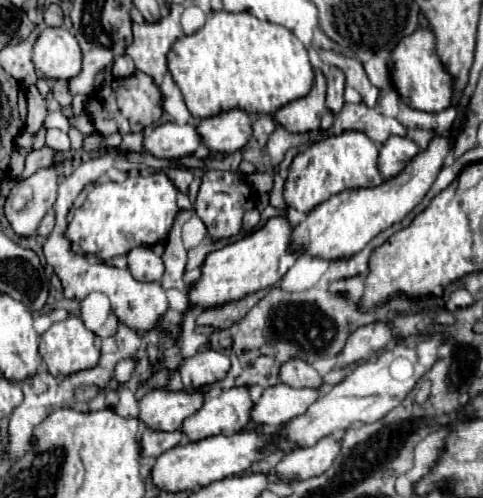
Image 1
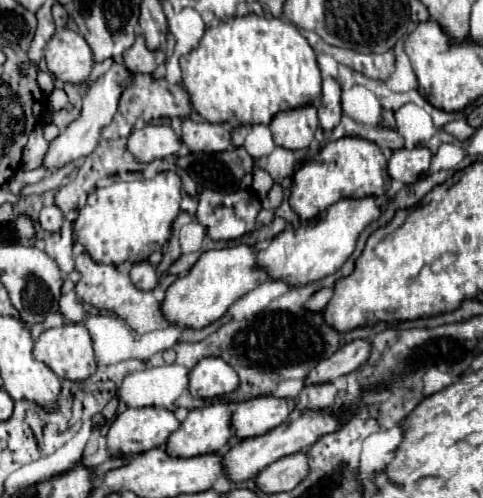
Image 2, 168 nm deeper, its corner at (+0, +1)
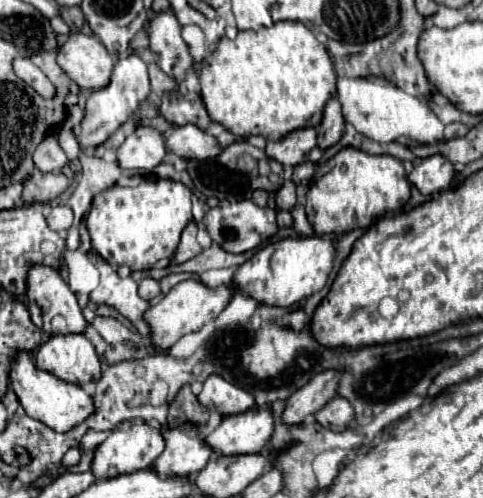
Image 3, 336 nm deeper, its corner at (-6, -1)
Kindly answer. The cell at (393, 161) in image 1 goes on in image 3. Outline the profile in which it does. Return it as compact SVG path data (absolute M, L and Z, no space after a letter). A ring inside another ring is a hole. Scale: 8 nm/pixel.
M434 154L420 162L414 162L412 172L408 174L408 182L414 184L422 194L432 196L442 192L454 184L454 166L448 158Z

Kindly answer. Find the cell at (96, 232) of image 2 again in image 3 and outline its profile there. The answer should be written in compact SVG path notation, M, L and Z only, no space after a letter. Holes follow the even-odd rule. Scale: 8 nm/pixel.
M168 178L144 180L134 188L114 186L96 194L86 218L92 248L110 264L150 270L158 260L172 258L182 230L192 220L190 196L186 184Z

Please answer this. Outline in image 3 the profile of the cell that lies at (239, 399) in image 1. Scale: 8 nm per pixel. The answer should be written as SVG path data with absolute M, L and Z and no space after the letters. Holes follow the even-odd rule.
M192 422L164 430L164 440L166 448L152 466L158 476L196 476L214 454Z

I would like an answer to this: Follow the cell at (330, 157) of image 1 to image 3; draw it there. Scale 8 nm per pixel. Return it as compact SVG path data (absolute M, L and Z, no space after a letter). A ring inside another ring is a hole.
M342 148L330 162L330 170L314 178L306 194L306 216L316 234L342 234L354 228L364 228L374 218L400 212L410 198L410 184L402 162L394 156L374 156L358 148Z

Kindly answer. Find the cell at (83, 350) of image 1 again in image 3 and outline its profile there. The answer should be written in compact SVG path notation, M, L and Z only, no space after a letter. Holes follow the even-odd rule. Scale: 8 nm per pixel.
M84 334L52 336L38 348L36 366L72 384L86 384L100 378L100 358Z

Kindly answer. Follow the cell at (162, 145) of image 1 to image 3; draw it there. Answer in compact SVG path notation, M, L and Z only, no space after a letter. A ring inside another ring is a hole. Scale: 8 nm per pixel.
M138 126L118 150L118 164L122 168L152 170L166 156L166 140L162 132L150 126Z

